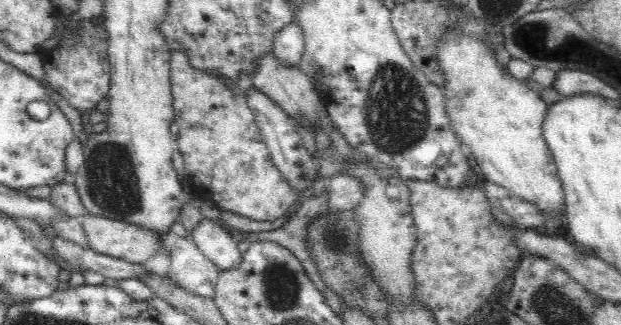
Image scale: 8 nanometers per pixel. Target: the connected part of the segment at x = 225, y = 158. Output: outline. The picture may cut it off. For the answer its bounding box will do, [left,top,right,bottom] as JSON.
[170,49,301,222]

